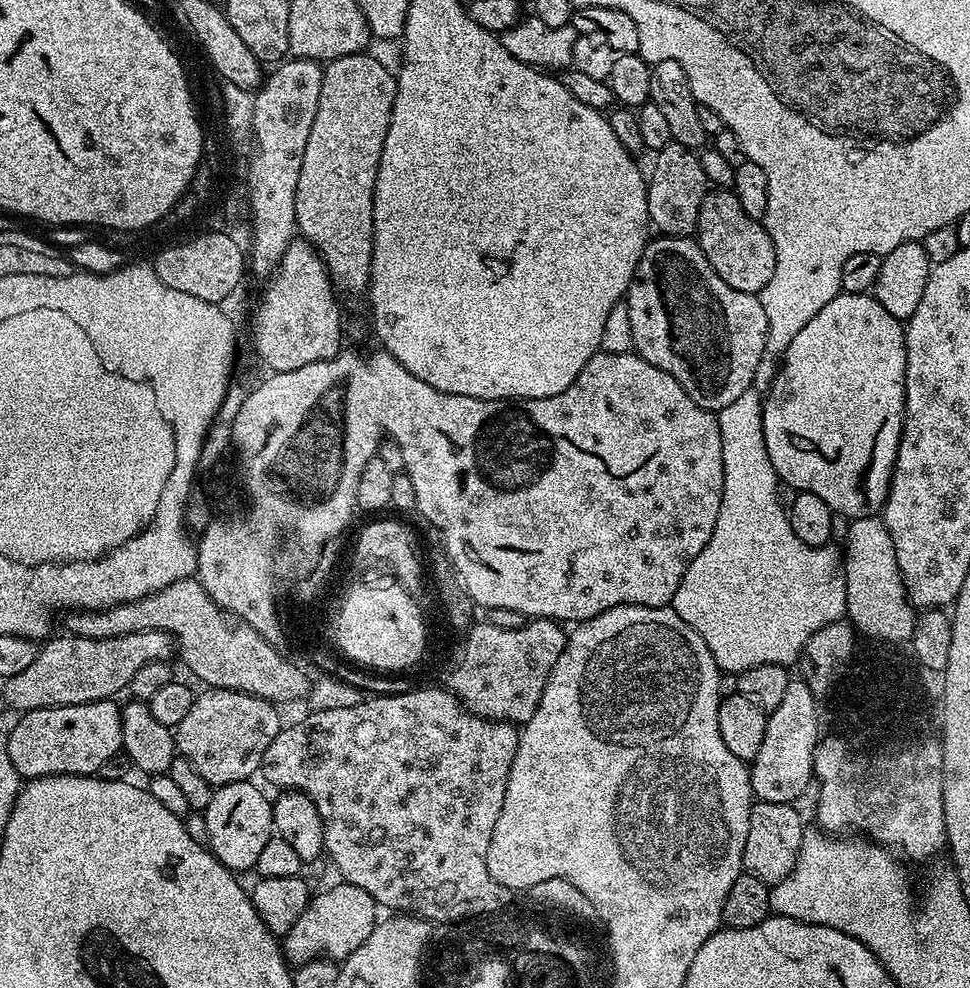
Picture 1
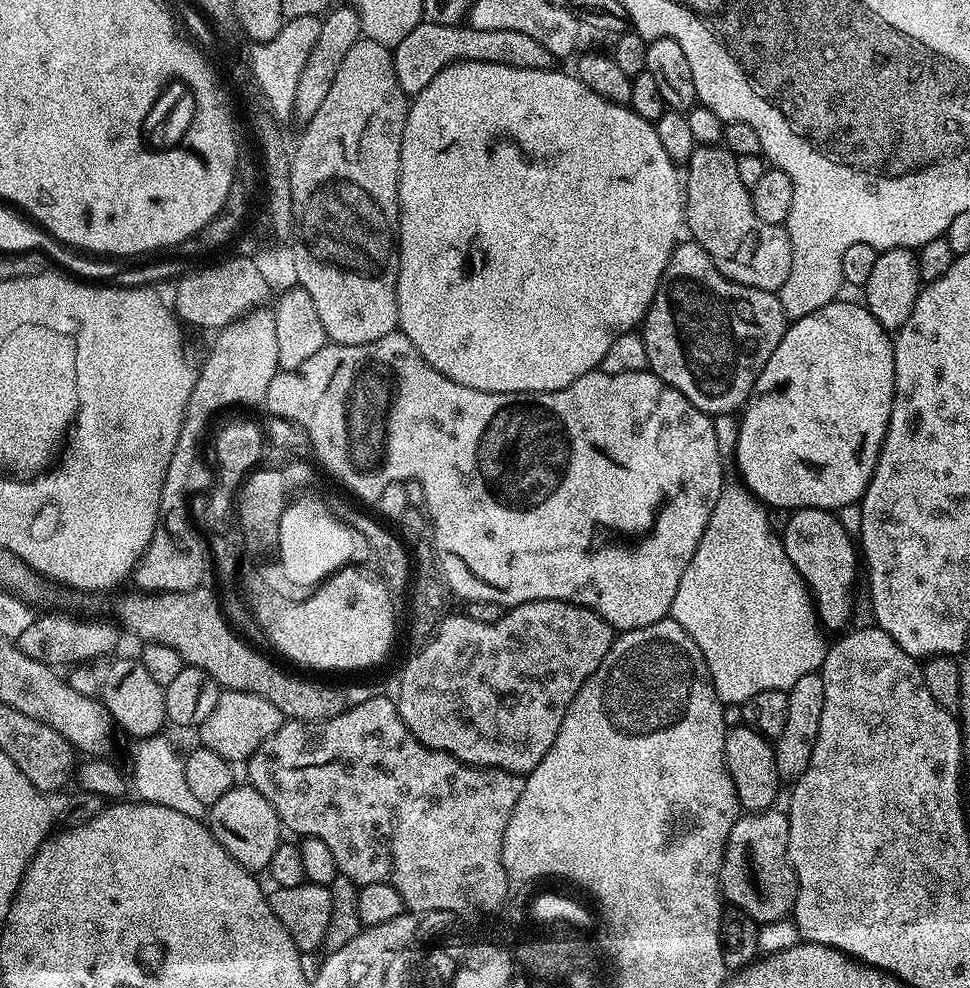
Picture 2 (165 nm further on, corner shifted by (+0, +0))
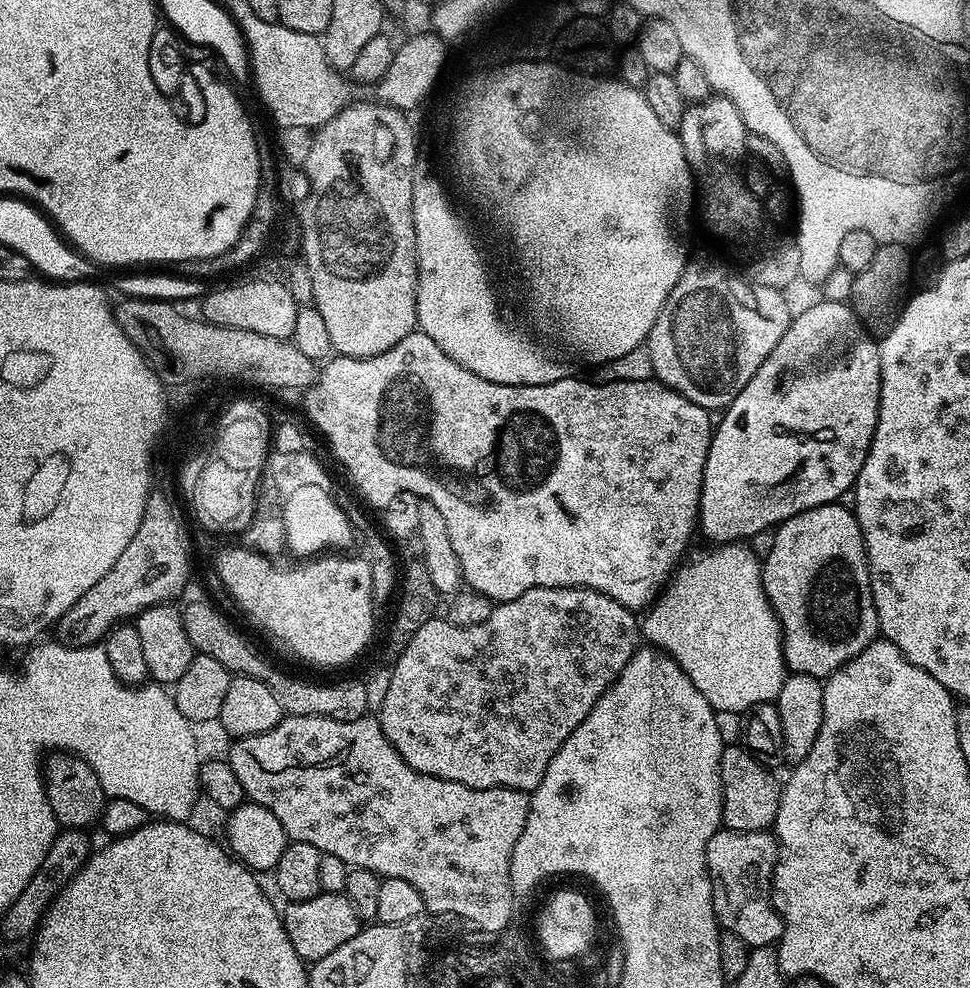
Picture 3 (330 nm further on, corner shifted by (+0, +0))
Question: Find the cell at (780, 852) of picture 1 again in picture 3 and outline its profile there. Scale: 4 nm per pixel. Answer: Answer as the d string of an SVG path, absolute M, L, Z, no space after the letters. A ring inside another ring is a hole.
M721 827L706 846L708 877L712 879L712 905L723 931L738 934L749 949L780 943L784 923L772 904L772 875L778 859L778 841L771 831L735 832Z

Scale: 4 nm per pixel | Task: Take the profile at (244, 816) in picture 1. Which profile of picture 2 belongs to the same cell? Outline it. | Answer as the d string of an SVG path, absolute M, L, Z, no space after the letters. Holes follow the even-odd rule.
M234 786L218 802L210 805L210 811L206 817L206 823L212 829L214 838L225 848L243 868L253 874L265 871L274 858L274 850L282 842L282 825L276 816L274 806L258 794L258 790L251 786Z

